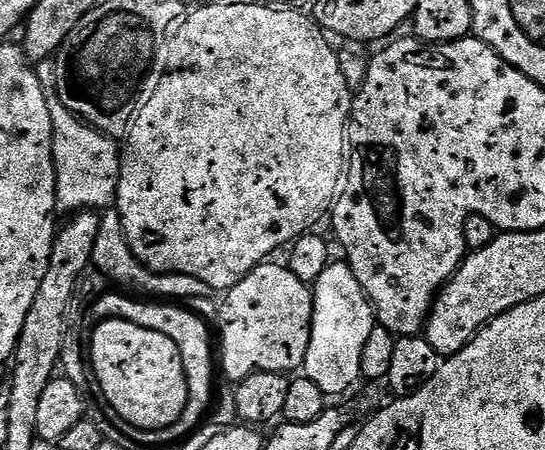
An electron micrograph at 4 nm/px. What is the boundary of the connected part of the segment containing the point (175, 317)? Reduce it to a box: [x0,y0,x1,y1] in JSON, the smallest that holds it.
[92,291,217,365]

